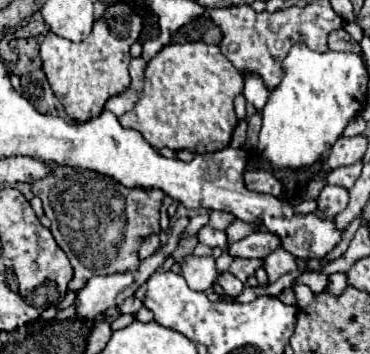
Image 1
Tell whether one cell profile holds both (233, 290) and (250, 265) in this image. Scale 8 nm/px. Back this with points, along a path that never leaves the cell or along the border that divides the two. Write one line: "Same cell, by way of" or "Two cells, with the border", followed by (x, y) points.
Two cells, with the border (228, 271), (230, 274), (236, 276), (238, 280), (241, 280), (243, 283), (245, 283)

